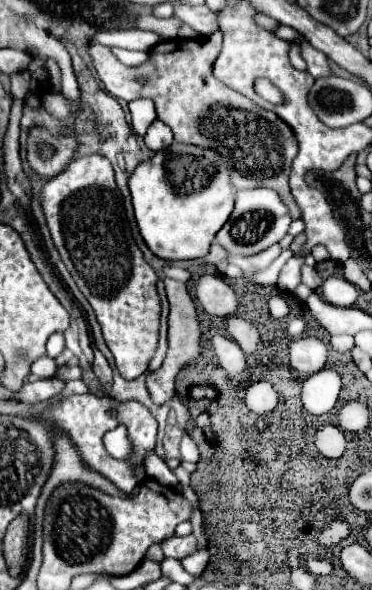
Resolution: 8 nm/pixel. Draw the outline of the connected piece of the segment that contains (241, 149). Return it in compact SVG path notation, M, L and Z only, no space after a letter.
M213 32L205 40L163 40L159 42L151 52L151 60L145 66L139 68L129 68L117 60L117 56L111 52L111 48L101 46L101 44L91 44L89 54L93 56L93 64L97 68L97 74L101 82L105 84L105 90L111 96L117 96L125 102L131 102L133 98L149 96L155 102L157 108L157 118L165 122L173 134L175 142L189 142L197 146L209 146L217 150L219 154L225 154L229 168L231 168L231 182L237 190L243 188L273 188L277 194L281 194L283 202L289 206L289 214L293 220L301 218L301 210L289 190L289 172L291 172L291 162L297 156L297 140L293 130L273 112L257 106L255 102L247 100L243 94L227 88L223 82L219 82L213 76L213 62L221 52L221 32Z

